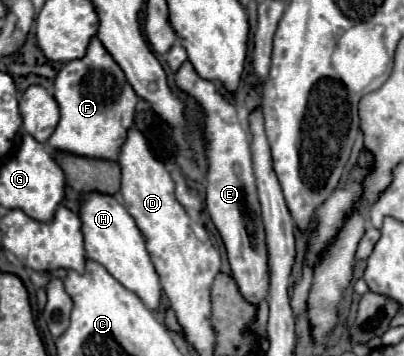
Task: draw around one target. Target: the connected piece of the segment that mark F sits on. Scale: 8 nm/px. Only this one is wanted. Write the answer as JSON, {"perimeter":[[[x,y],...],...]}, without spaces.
{"perimeter":[[[97,37],[91,39],[83,59],[69,61],[61,67],[55,77],[53,95],[61,117],[49,139],[51,149],[97,159],[117,159],[119,147],[133,125],[137,101],[123,69],[113,61],[111,55],[107,57],[107,49]]]}

